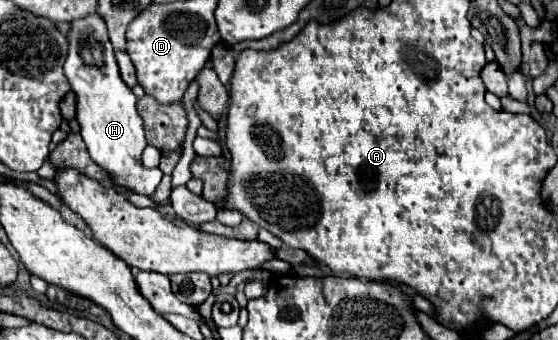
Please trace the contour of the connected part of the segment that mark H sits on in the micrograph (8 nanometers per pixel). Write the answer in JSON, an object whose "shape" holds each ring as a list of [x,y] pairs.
{"shape":[[[87,16],[83,20],[73,20],[71,24],[73,30],[67,34],[71,50],[65,62],[65,76],[77,94],[77,120],[81,124],[81,136],[87,144],[89,156],[109,174],[113,186],[151,198],[163,172],[159,168],[149,170],[141,162],[141,154],[147,148],[143,120],[135,110],[135,94],[119,76],[119,66],[115,64],[105,22],[101,16]]]}

